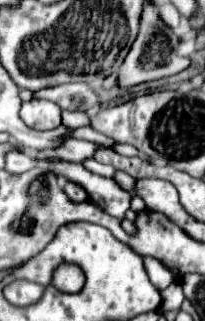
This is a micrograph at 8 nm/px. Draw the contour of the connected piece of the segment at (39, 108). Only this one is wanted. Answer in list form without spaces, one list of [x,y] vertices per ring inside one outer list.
[[[28,100],[22,102],[20,118],[26,126],[34,130],[52,130],[58,128],[60,122],[60,108],[50,100]]]

